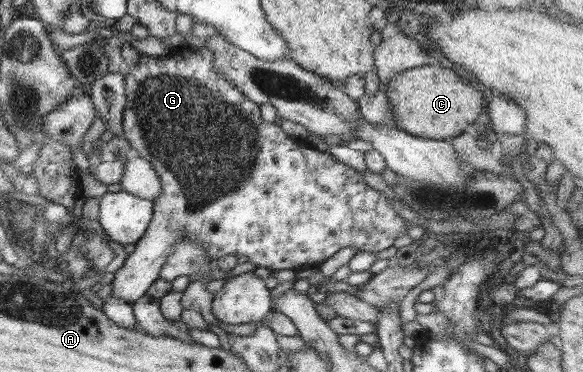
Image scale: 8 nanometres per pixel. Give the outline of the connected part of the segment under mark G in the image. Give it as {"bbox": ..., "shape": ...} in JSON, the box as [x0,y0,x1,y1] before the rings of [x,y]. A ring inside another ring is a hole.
{"bbox":[110,47,408,304],"shape":[[[205,47],[198,48],[196,55],[194,55],[194,50],[183,50],[182,55],[174,55],[174,57],[153,58],[140,53],[136,65],[129,66],[123,75],[125,102],[122,112],[123,133],[121,137],[129,143],[130,148],[136,151],[138,157],[145,159],[152,166],[158,176],[161,190],[152,201],[153,212],[146,231],[144,231],[140,239],[137,239],[132,253],[125,257],[121,266],[113,273],[110,296],[129,304],[133,304],[138,298],[144,296],[146,289],[159,278],[160,268],[169,258],[169,253],[172,253],[173,247],[177,244],[177,239],[181,239],[181,237],[189,239],[192,243],[199,243],[203,253],[210,260],[217,260],[224,255],[243,255],[247,257],[247,261],[254,263],[256,267],[266,267],[271,271],[278,271],[278,269],[296,271],[298,268],[312,265],[312,263],[320,265],[328,257],[332,257],[336,251],[340,251],[342,247],[354,247],[357,251],[377,253],[392,246],[394,239],[407,235],[408,222],[394,212],[392,205],[381,192],[372,190],[364,184],[362,172],[353,170],[351,167],[336,161],[333,154],[329,154],[327,151],[294,147],[294,145],[290,147],[286,134],[282,132],[281,128],[274,125],[274,123],[263,122],[260,118],[258,105],[246,99],[236,87],[223,78],[223,75],[216,73],[212,69],[212,54]]]}

